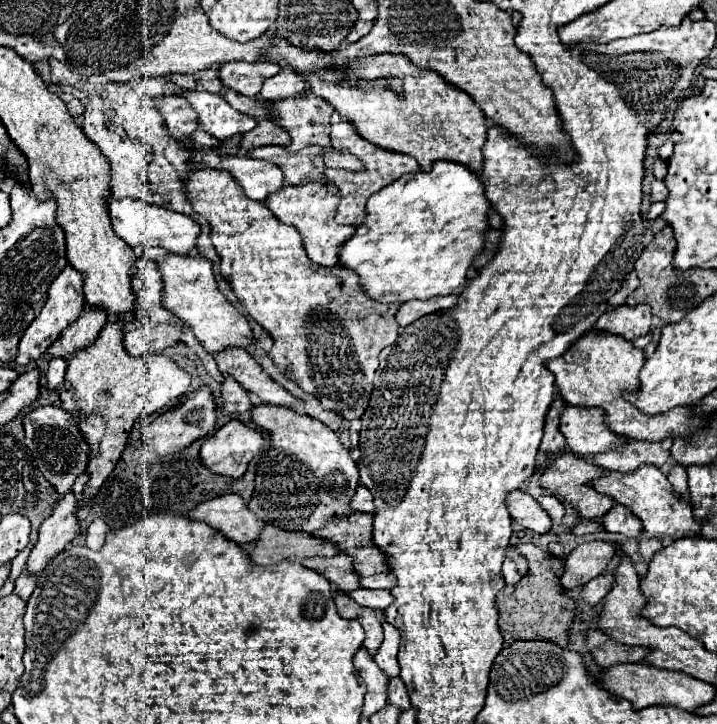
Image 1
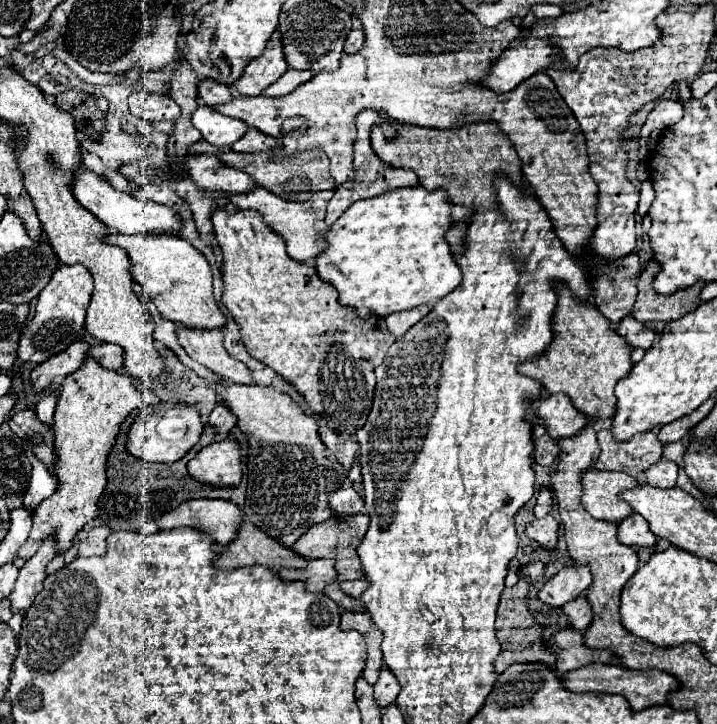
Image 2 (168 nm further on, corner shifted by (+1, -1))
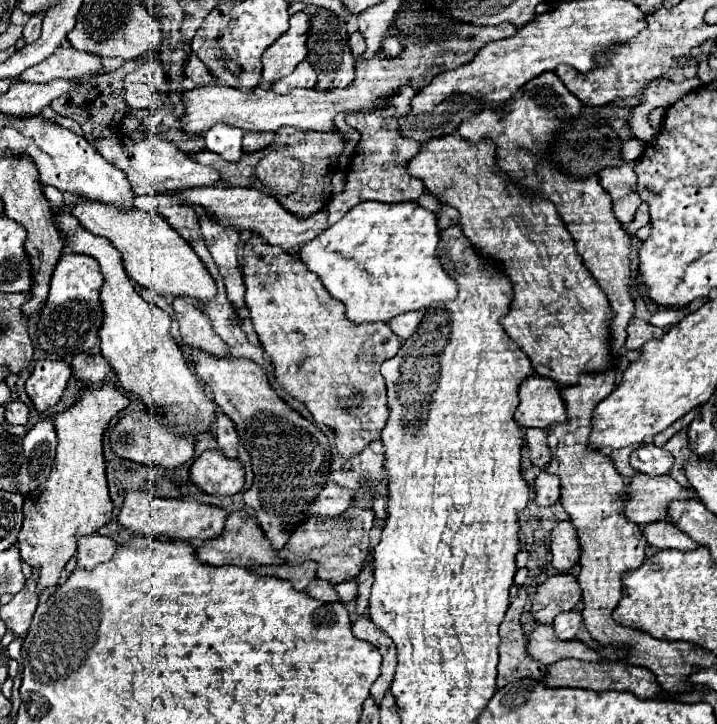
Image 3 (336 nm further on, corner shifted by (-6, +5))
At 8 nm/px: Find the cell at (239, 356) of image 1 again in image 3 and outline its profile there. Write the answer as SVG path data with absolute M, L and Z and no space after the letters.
M176 298L172 302L172 308L176 312L176 318L180 324L180 336L184 344L198 348L202 352L210 352L212 356L230 354L228 344L214 332L210 318L198 306Z

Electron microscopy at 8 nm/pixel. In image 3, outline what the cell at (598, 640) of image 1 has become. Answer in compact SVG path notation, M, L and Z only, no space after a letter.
M552 624L536 626L536 630L528 636L528 650L530 654L542 662L542 664L552 664L564 658L576 658L576 660L590 660L598 662L600 656L596 650L588 648L580 640L560 640L554 634Z

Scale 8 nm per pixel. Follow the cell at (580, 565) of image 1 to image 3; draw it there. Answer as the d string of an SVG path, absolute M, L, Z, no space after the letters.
M564 572L564 574L550 576L536 590L532 616L542 624L552 624L556 614L572 610L580 598L582 598L582 592L572 574Z

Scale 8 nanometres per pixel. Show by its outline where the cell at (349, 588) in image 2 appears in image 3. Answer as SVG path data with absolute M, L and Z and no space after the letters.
M354 580L338 584L336 590L338 590L338 596L340 596L342 602L350 602L350 600L354 600L358 596L358 584Z

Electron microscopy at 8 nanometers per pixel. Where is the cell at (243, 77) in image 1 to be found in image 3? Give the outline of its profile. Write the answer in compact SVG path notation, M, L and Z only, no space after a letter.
M300 12L290 16L290 28L262 56L262 82L276 82L288 76L306 58L306 34L310 16Z

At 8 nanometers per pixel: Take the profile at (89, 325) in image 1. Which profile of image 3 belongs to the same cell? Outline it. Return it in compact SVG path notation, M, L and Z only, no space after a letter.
M38 360L32 376L26 382L26 394L38 412L54 406L72 374L72 366L66 360Z

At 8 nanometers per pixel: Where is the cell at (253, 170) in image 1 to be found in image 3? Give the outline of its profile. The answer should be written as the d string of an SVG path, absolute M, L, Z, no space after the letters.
M128 136L100 138L98 152L110 164L114 164L116 168L120 168L126 174L134 194L158 194L158 192L166 192L166 190L186 190L186 188L220 184L220 174L214 168L192 160L178 146L174 146L172 142L162 140L162 138L144 138L144 140L132 140Z

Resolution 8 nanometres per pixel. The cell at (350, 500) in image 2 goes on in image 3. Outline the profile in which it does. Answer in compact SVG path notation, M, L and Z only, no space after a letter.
M328 482L320 496L312 504L310 516L338 516L340 512L348 510L352 506L352 490L338 486L336 482Z

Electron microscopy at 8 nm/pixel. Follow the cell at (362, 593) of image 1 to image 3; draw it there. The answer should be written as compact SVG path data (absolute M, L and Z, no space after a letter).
M316 580L308 586L308 594L312 594L318 600L338 600L338 592L334 584L328 584L324 580Z

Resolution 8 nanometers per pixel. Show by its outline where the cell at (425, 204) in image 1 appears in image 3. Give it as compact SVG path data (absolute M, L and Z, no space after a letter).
M360 202L340 222L304 244L298 256L318 274L326 290L344 302L352 322L388 322L398 314L456 298L458 284L444 272L438 244L438 218L418 202Z

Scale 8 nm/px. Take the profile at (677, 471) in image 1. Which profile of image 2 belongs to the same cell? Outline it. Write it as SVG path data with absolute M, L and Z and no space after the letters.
M661 460L645 470L645 482L657 488L673 488L677 480L677 464L671 460Z

